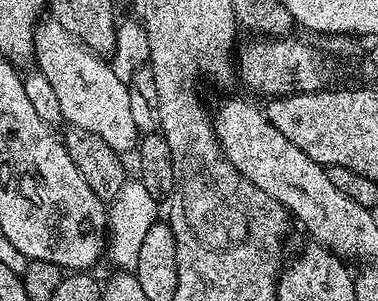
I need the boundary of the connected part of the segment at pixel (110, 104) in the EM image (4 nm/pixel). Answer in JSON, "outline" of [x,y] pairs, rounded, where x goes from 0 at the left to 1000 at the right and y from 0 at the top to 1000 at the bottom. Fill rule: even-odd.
{"outline":[[[122,56],[90,96],[87,206],[95,233],[127,256],[148,322],[159,332],[159,375],[183,419],[233,429],[254,455],[275,455],[286,482],[315,508],[352,505],[370,462],[360,402],[349,402],[349,362],[339,352],[344,292],[272,186],[243,176],[204,116],[180,110],[159,70]]]}

